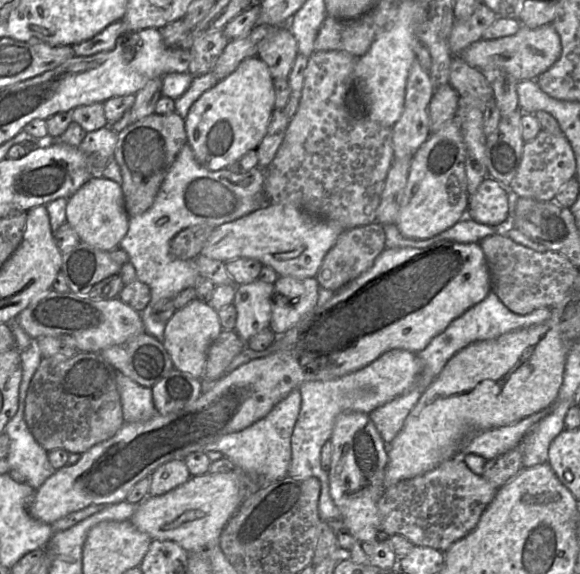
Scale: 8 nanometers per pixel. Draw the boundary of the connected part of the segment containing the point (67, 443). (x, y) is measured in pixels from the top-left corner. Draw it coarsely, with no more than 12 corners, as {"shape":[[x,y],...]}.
{"shape":[[100,352],[42,358],[25,422],[48,452],[81,455],[124,424]]}

